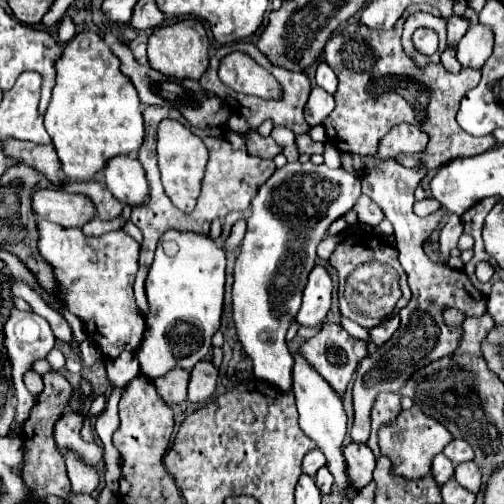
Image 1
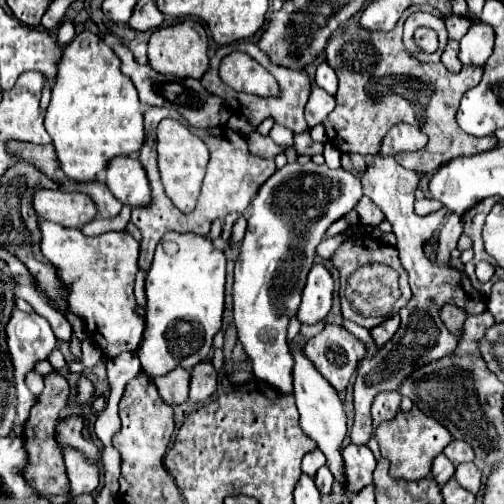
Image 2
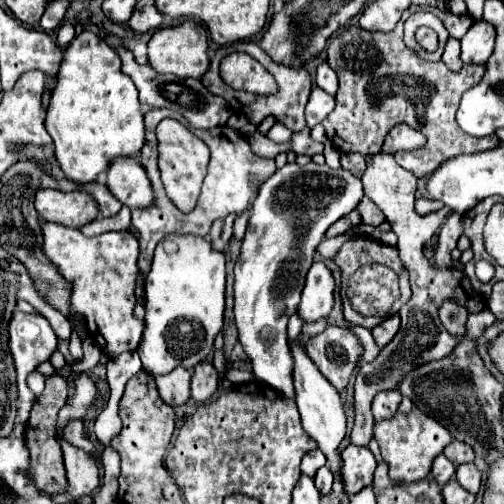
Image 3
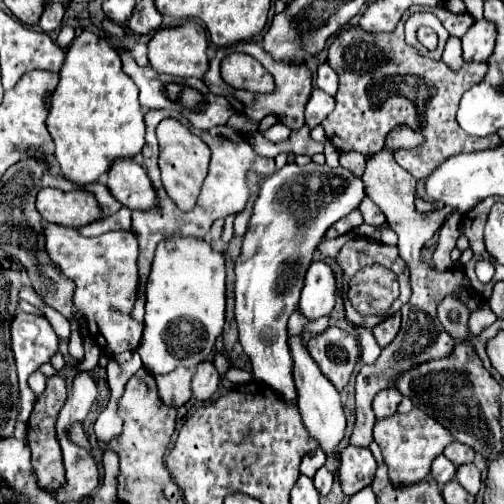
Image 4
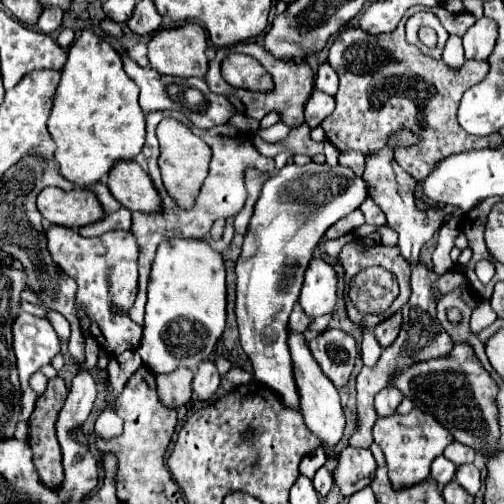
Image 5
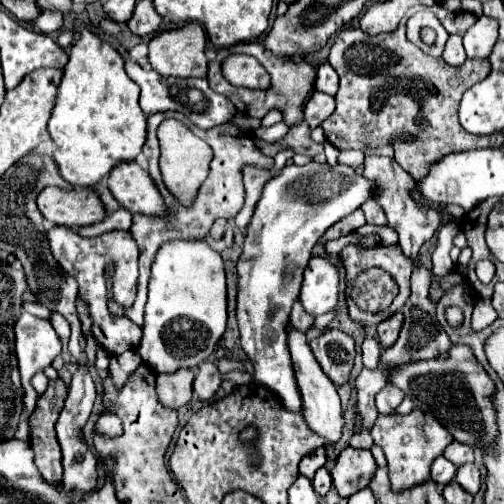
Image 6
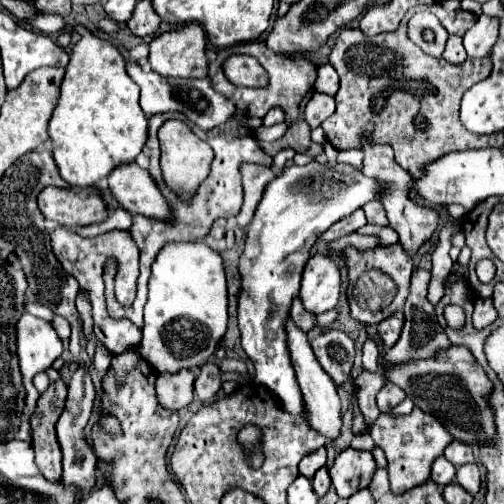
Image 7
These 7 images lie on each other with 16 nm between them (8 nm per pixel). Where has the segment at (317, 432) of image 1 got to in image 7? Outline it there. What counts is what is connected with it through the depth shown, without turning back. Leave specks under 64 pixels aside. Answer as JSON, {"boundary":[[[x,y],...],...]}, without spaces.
{"boundary":[[[290,316],[286,320],[286,334],[288,334],[290,360],[292,360],[292,366],[296,370],[296,378],[298,378],[300,390],[304,394],[304,402],[306,402],[306,420],[322,436],[326,436],[328,440],[336,440],[340,436],[340,426],[342,426],[342,420],[340,420],[340,398],[338,398],[336,386],[334,386],[332,378],[324,372],[320,362],[316,360],[316,356],[312,352],[312,346],[310,346],[310,340],[308,340],[308,334],[304,330],[300,330],[292,322]]]}

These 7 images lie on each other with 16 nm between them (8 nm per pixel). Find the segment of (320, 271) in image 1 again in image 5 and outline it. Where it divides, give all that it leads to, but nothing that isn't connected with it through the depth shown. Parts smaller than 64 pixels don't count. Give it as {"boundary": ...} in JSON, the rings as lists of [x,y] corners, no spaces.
{"boundary":[[[310,260],[304,272],[300,304],[308,316],[318,318],[334,310],[338,298],[338,274],[326,260]]]}

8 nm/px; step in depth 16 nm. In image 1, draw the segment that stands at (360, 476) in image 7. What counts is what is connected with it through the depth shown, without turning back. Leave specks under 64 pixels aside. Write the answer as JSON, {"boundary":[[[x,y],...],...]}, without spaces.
{"boundary":[[[348,444],[342,454],[346,460],[350,490],[362,490],[366,484],[372,482],[372,472],[376,468],[376,458],[372,450],[366,444]]]}

